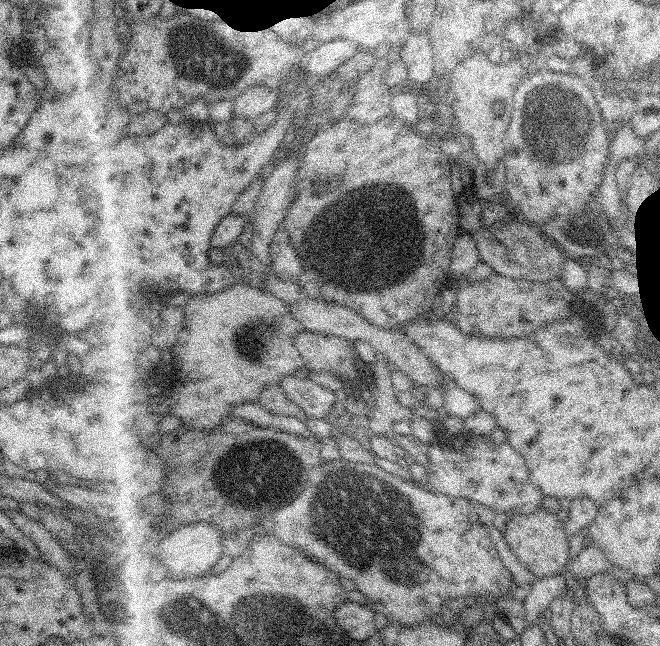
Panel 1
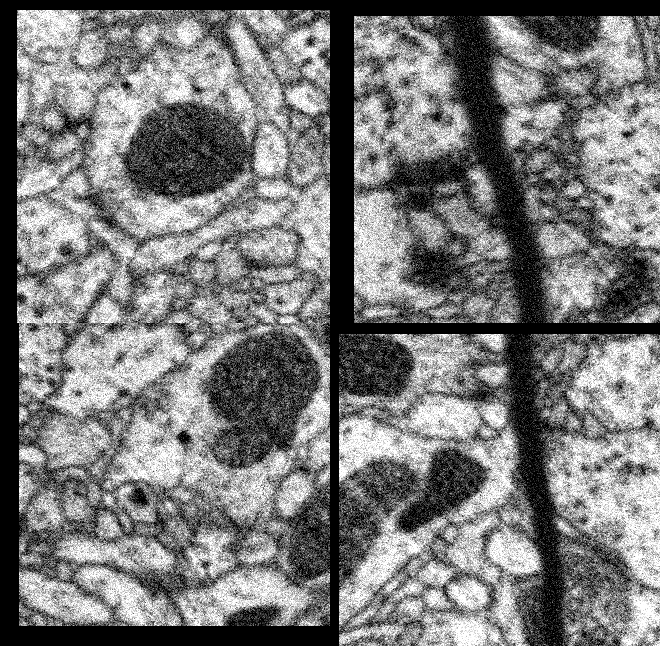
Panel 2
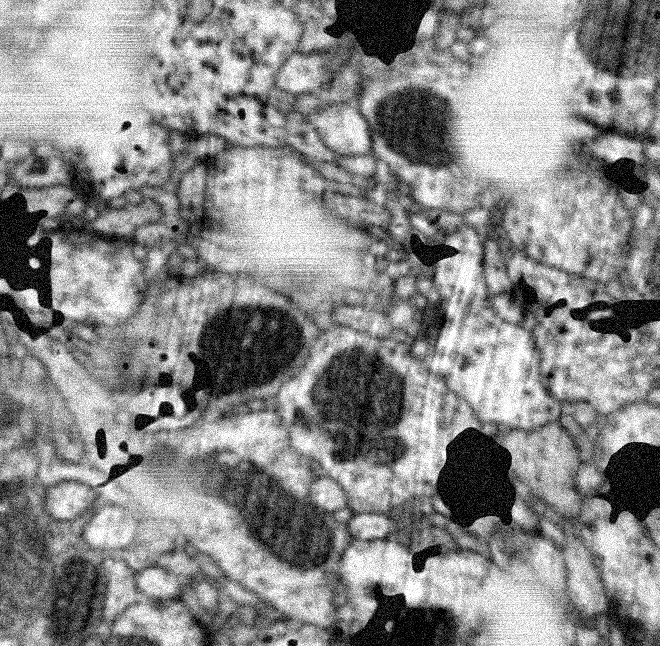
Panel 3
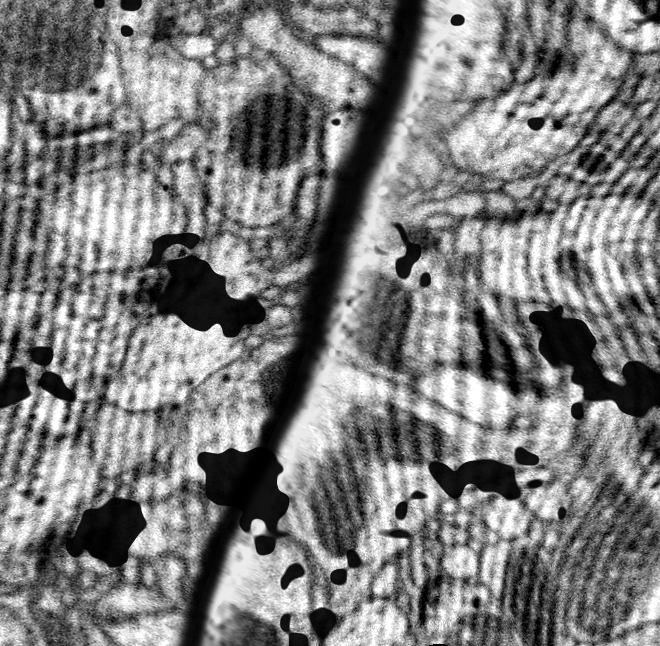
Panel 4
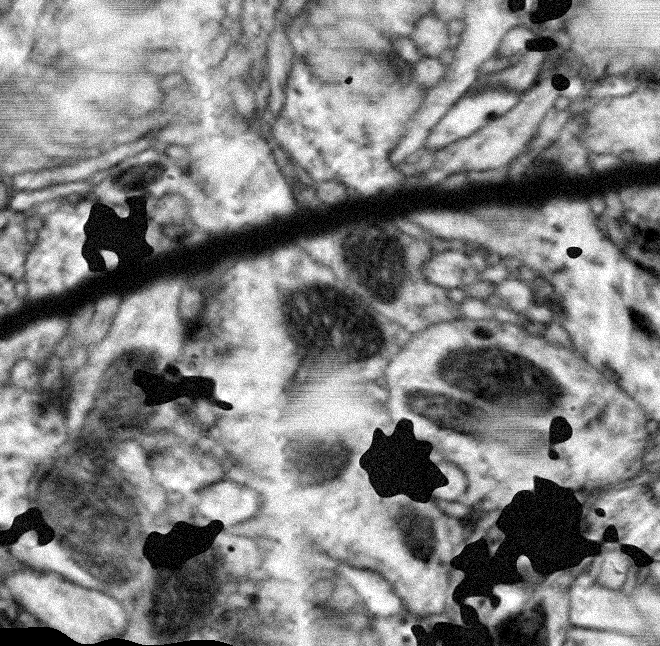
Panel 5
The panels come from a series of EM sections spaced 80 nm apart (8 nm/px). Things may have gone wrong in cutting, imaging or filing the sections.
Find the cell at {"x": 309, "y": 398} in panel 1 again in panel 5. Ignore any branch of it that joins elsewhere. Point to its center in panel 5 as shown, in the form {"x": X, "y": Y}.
{"x": 449, "y": 270}

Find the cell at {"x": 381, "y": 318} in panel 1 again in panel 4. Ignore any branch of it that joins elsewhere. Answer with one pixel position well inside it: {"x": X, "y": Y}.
{"x": 260, "y": 138}

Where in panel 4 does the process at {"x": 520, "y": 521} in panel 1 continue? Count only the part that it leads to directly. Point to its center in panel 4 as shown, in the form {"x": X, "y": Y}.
{"x": 121, "y": 441}

